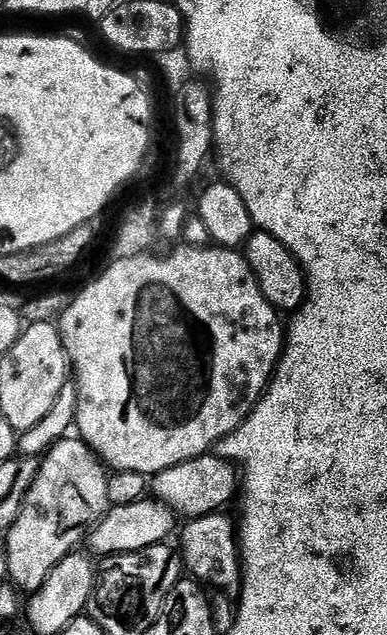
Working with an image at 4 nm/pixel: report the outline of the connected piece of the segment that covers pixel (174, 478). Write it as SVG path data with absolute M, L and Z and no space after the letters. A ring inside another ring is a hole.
M204 455L154 474L153 497L154 500L159 501L162 505L169 506L180 518L190 519L192 517L204 517L210 513L218 513L226 510L228 508L226 505L230 503L231 499L233 501L236 498L240 485L240 474L232 462L226 461L224 457L218 455Z

